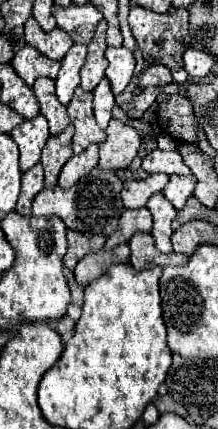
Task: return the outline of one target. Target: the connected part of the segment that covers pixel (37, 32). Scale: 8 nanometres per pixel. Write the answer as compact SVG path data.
M30 18L24 24L24 34L26 34L26 44L36 48L40 54L44 54L50 60L62 60L64 54L70 50L70 46L74 44L70 40L70 36L66 36L66 32L62 32L60 28L54 28L52 32L42 32L38 22L34 18Z

